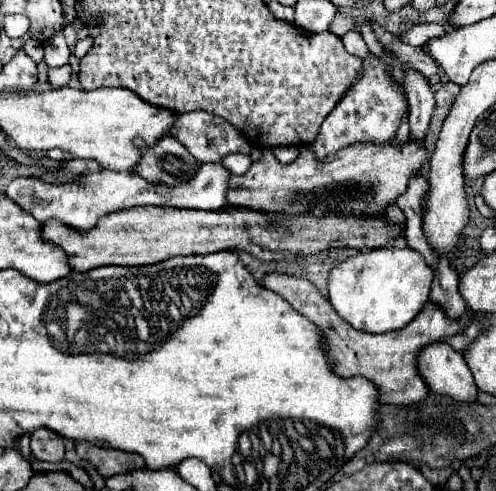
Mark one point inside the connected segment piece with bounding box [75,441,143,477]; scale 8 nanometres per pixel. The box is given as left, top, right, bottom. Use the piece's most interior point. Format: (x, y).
(108, 462)

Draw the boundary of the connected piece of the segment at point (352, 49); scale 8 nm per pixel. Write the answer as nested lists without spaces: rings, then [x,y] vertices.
[[[347,31],[341,37],[341,41],[343,41],[343,45],[345,45],[345,49],[349,53],[355,53],[357,57],[365,57],[367,55],[367,45],[365,45],[365,41],[361,39],[361,35],[357,31]]]

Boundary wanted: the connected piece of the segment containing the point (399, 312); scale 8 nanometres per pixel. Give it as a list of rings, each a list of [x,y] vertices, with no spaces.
[[[409,247],[365,249],[335,265],[329,273],[329,303],[351,327],[365,333],[387,333],[405,327],[427,303],[433,269]]]

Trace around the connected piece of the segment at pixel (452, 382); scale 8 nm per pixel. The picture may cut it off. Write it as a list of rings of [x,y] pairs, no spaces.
[[[433,343],[421,351],[419,373],[435,393],[445,393],[457,401],[477,401],[479,389],[469,365],[447,343]]]

